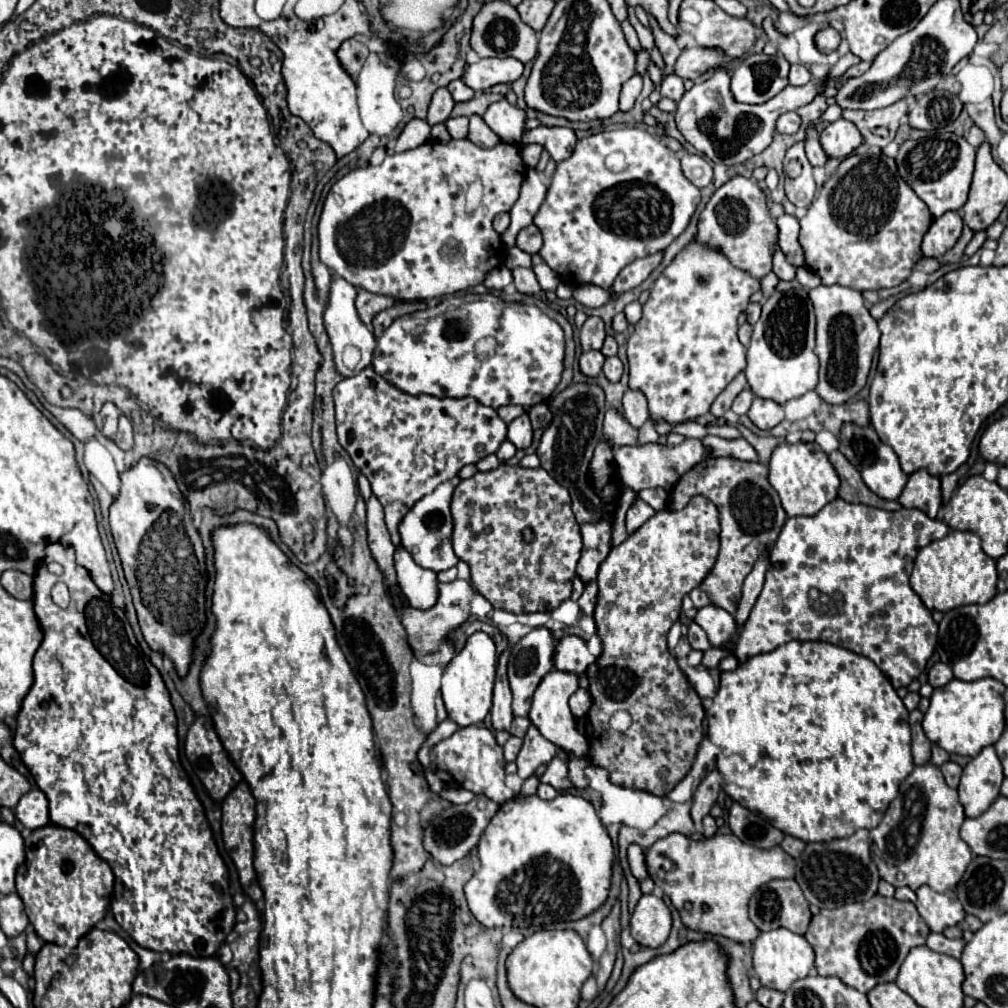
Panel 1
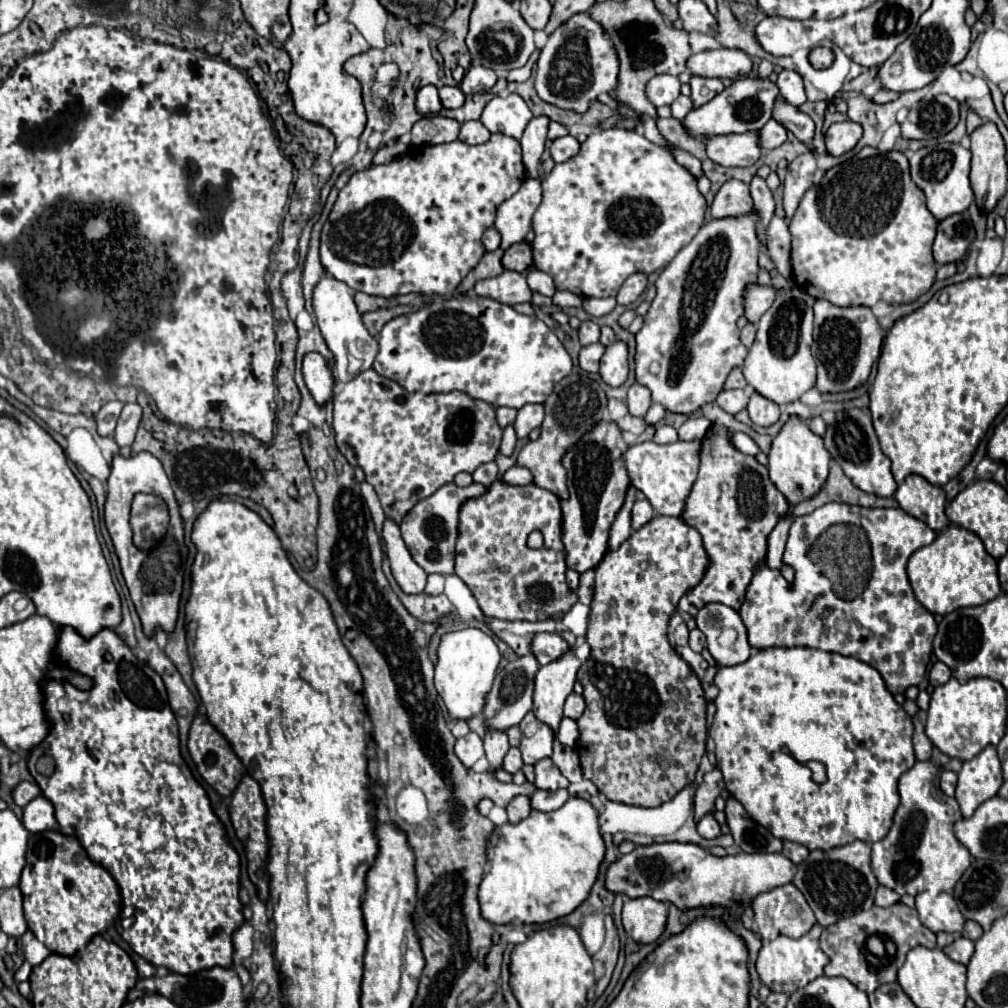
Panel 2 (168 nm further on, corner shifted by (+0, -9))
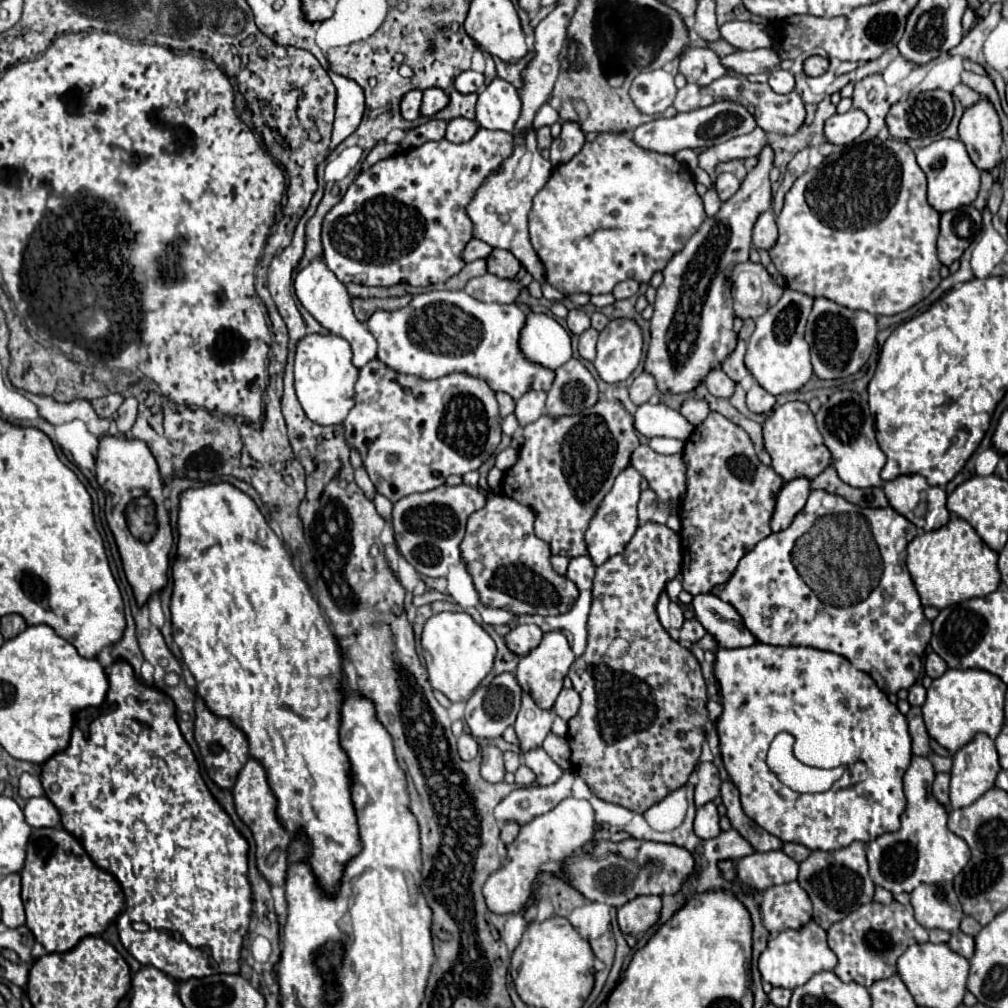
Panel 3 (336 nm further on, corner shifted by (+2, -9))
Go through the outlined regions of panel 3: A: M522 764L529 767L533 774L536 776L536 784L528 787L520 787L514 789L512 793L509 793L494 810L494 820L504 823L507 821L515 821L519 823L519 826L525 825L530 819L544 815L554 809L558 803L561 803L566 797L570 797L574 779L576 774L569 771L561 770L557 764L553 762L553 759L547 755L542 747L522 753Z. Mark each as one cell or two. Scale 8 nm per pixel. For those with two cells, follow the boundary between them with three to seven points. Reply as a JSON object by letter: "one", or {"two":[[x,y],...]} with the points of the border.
{"A":{"two":[[563,771],[557,780],[551,784],[536,784]]}}

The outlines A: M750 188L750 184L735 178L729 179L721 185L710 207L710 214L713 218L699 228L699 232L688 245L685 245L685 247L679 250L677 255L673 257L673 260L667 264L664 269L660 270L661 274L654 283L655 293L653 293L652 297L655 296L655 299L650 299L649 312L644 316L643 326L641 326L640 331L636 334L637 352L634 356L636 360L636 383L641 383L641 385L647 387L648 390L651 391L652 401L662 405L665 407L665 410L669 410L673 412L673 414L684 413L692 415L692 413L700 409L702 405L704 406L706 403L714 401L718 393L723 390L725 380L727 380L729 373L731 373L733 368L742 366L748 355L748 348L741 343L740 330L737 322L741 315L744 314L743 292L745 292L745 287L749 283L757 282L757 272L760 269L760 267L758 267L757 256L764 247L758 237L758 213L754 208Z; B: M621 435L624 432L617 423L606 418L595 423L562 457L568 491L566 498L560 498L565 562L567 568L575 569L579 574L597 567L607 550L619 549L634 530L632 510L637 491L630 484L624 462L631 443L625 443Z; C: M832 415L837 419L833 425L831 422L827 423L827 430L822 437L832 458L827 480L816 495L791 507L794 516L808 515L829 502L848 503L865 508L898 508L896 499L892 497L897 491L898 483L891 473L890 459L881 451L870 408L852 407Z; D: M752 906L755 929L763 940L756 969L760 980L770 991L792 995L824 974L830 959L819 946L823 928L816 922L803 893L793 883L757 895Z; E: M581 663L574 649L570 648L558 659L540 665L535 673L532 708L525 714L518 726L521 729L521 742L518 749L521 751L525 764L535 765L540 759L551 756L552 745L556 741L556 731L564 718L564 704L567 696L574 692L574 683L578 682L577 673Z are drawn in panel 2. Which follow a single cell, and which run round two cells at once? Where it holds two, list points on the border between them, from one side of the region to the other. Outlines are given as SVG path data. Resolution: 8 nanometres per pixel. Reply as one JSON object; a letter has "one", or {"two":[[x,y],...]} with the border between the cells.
{"A":{"two":[[753,208],[746,213],[713,218]]},"B":{"two":[[630,484],[626,488],[622,504],[610,525],[606,540],[608,549]]},"C":{"two":[[832,460],[841,467],[842,472],[857,487],[880,496],[891,496]]},"D":{"two":[[816,922],[801,936],[791,937],[779,934],[772,939],[765,939],[763,941]]},"E":{"two":[[531,708],[532,712],[555,732]]}}

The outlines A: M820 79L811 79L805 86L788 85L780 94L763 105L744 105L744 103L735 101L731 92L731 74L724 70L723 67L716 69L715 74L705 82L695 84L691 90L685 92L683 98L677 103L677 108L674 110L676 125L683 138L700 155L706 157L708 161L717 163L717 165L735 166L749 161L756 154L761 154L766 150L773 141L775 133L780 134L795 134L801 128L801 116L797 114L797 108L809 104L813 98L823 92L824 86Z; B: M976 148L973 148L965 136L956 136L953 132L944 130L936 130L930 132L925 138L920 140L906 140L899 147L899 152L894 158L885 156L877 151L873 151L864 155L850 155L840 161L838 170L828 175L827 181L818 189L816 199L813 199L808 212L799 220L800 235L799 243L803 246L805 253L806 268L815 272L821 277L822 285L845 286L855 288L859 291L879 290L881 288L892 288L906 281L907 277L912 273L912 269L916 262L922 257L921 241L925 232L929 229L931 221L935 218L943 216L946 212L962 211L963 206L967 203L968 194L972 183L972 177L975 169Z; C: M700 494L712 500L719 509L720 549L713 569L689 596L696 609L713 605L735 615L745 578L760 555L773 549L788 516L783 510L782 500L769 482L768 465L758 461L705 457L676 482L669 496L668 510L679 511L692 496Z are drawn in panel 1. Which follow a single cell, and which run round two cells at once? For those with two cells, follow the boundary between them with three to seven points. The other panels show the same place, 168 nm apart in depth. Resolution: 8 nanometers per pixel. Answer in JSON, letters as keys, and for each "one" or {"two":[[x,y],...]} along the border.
{"A":{"two":[[795,111],[785,111],[776,120],[776,132]]},"B":{"two":[[894,158],[898,174],[924,203],[933,219]]},"C":"one"}

